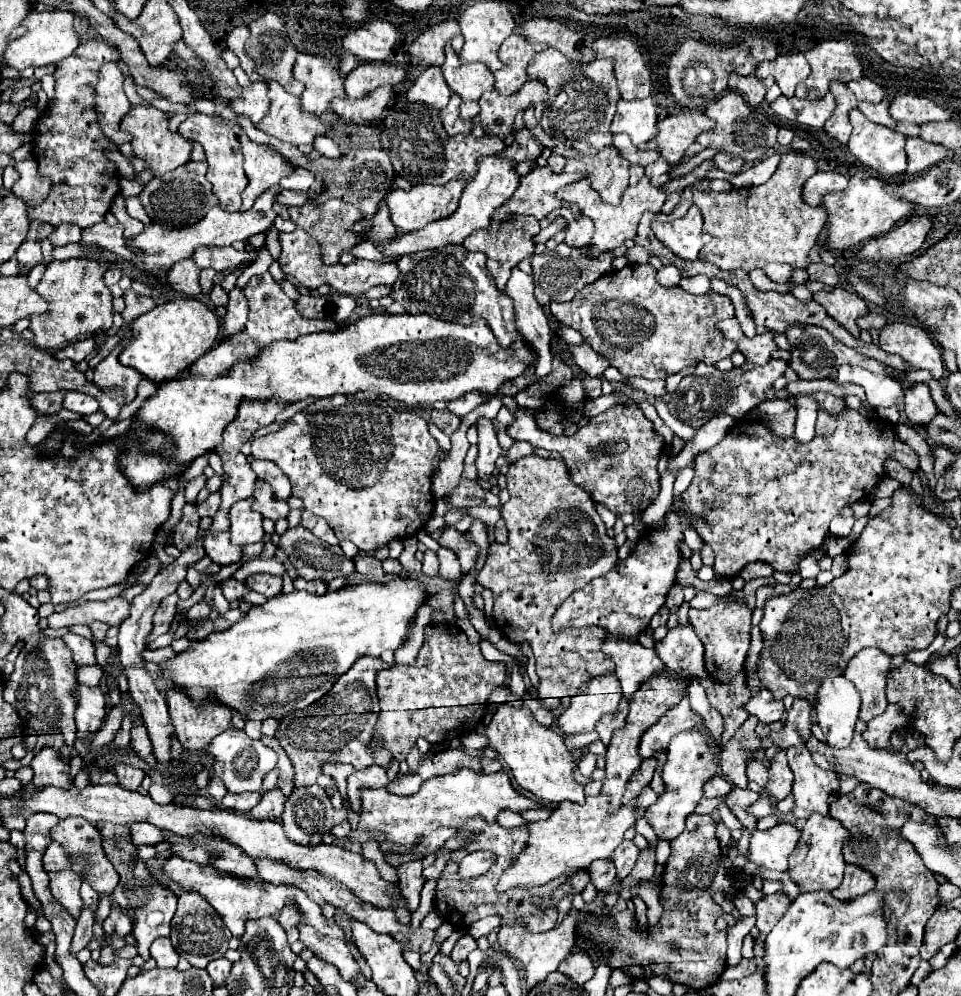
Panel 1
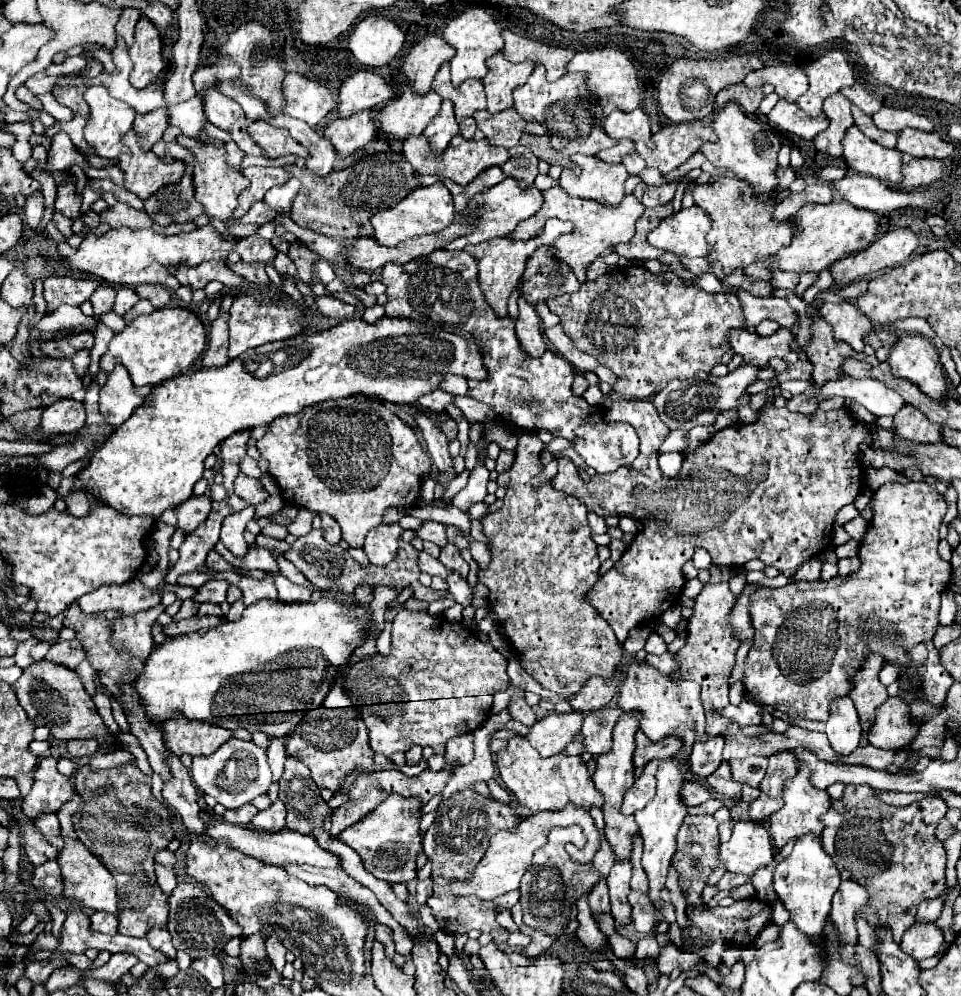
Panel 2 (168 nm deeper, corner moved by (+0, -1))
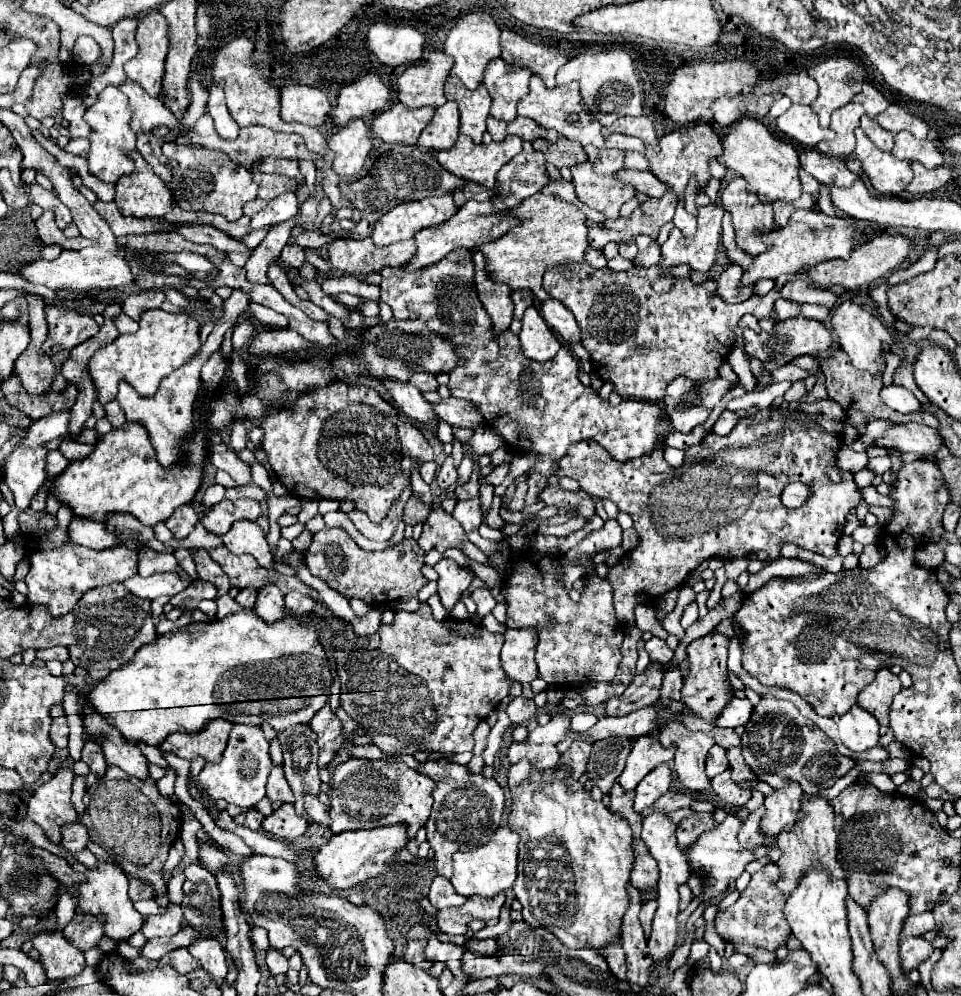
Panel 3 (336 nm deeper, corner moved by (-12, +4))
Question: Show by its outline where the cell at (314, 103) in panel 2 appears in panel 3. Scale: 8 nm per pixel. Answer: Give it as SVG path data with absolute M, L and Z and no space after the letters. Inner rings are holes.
M285 85L281 89L281 119L287 123L303 123L309 127L321 127L327 119L327 113L331 111L327 93L323 93L317 87L307 85Z

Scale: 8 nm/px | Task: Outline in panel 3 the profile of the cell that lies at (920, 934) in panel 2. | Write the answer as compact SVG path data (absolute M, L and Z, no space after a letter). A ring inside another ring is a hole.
M905 937L899 943L899 965L907 975L911 969L917 969L921 961L925 961L933 953L933 945L923 937Z

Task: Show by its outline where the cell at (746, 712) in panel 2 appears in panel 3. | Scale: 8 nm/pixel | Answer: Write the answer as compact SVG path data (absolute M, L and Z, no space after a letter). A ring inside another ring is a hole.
M733 697L725 709L719 713L719 717L715 719L715 725L717 727L737 727L737 725L745 725L751 717L751 711L753 711L753 705L749 699L739 699L739 697Z

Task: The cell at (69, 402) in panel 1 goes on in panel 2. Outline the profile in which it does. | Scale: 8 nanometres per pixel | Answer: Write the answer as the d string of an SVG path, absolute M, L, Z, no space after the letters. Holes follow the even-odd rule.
M73 398L53 402L41 418L41 428L47 434L71 434L85 424L85 406Z

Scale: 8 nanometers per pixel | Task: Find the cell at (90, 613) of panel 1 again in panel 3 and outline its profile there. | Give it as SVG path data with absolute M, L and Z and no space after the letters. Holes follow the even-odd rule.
M155 573L151 577L135 575L123 581L123 585L127 585L127 589L131 589L131 593L135 593L137 597L145 597L145 599L155 599L161 595L173 597L175 593L185 589L183 579L177 573Z

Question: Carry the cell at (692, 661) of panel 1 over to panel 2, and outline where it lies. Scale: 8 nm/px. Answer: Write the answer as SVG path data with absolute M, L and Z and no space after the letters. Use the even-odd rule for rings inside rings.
M665 652L663 656L653 656L653 654L647 654L647 662L651 662L651 666L655 666L659 672L663 674L679 674L679 662L675 658L677 654L671 654L671 652Z

